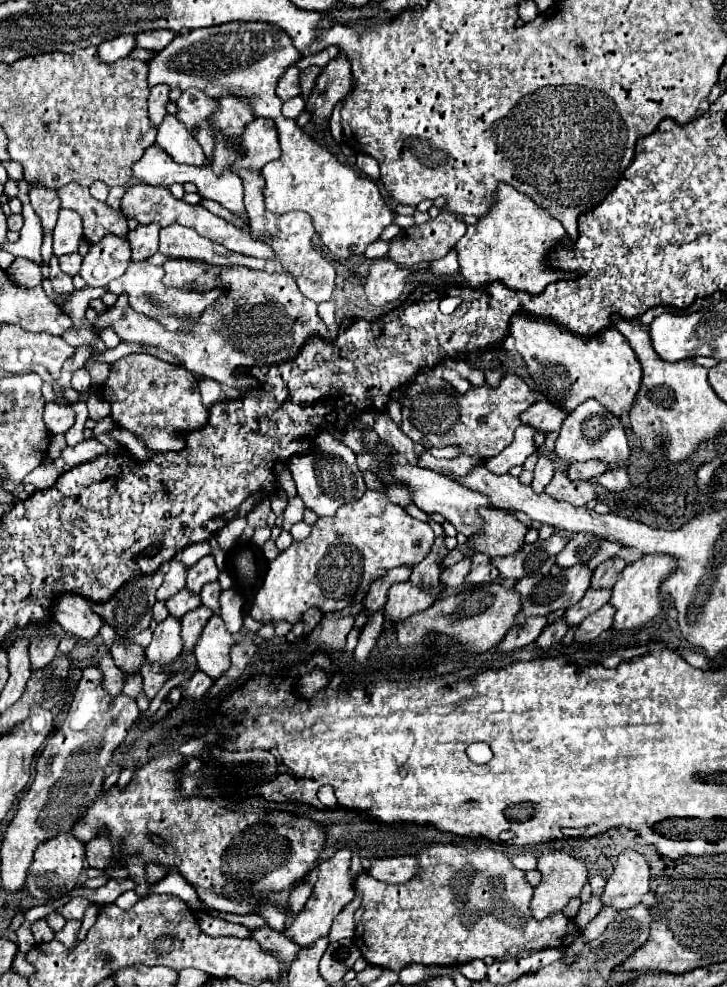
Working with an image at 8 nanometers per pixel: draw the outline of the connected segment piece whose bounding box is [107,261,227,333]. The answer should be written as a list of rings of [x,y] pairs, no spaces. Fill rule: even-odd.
[[[139,261],[139,263],[129,263],[127,271],[121,275],[121,279],[113,279],[107,289],[115,295],[127,295],[129,297],[129,305],[143,315],[149,315],[151,319],[155,319],[157,323],[161,323],[167,331],[181,331],[181,333],[189,333],[193,331],[195,321],[201,317],[201,313],[205,313],[209,307],[215,307],[215,301],[227,291],[227,287],[213,287],[211,291],[199,291],[195,287],[167,287],[163,285],[163,267],[151,265],[147,261]]]

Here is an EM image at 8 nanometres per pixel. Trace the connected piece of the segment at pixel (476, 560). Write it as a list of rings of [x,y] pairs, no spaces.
[[[475,553],[473,555],[473,567],[471,567],[471,573],[467,575],[465,583],[473,583],[473,585],[479,585],[479,583],[489,583],[493,579],[499,577],[499,571],[495,569],[493,573],[493,565],[491,565],[491,557],[483,555],[483,553]]]

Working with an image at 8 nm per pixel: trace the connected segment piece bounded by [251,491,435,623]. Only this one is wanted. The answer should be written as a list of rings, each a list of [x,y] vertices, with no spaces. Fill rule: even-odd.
[[[367,491],[359,501],[347,503],[335,515],[319,517],[307,539],[293,541],[269,561],[269,571],[255,595],[251,617],[263,623],[297,623],[309,607],[319,607],[327,613],[357,605],[369,593],[371,583],[389,569],[421,563],[433,541],[433,529],[427,523],[409,517],[385,493]]]

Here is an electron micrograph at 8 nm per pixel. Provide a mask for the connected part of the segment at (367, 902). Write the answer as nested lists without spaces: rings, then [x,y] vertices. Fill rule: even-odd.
[[[431,845],[429,849],[423,849],[421,855],[419,855],[419,875],[413,877],[411,881],[403,883],[403,885],[389,885],[389,883],[383,883],[383,881],[377,881],[373,879],[371,875],[367,873],[361,873],[357,879],[355,879],[355,891],[363,895],[363,907],[365,907],[365,913],[363,913],[363,919],[361,923],[357,923],[355,927],[355,943],[357,947],[363,951],[363,957],[371,963],[371,965],[377,965],[377,967],[383,967],[383,969],[391,969],[391,971],[401,971],[403,967],[407,965],[413,965],[413,963],[421,963],[421,965],[445,965],[445,967],[457,967],[457,965],[463,965],[471,959],[485,959],[485,957],[495,957],[495,959],[503,959],[507,955],[517,955],[521,951],[541,951],[541,949],[549,949],[549,947],[569,947],[573,943],[573,937],[575,935],[575,921],[573,919],[567,919],[561,911],[549,915],[547,919],[541,919],[537,921],[531,911],[529,911],[529,903],[531,903],[531,887],[525,883],[523,879],[523,871],[515,869],[513,863],[509,861],[507,853],[501,853],[501,851],[493,851],[493,849],[475,849],[471,853],[469,847],[457,847],[457,845]]]

